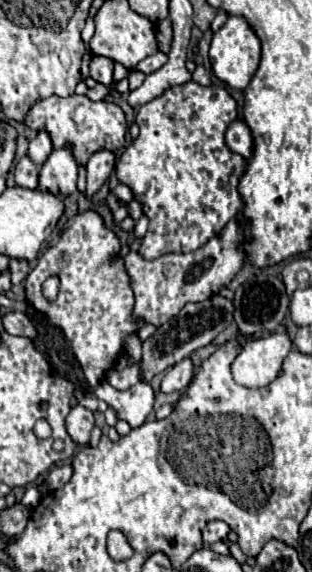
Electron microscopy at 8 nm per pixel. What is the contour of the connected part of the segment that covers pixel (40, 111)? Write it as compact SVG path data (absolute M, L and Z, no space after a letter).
M75 93L73 96L67 96L67 98L49 96L49 98L37 102L29 110L25 124L33 130L45 128L49 132L55 148L71 142L73 154L75 154L79 164L85 164L91 158L91 154L99 152L99 150L117 152L119 148L123 148L125 134L127 134L127 120L125 120L123 110L117 104L105 102L105 100L93 102L87 96L79 96Z

